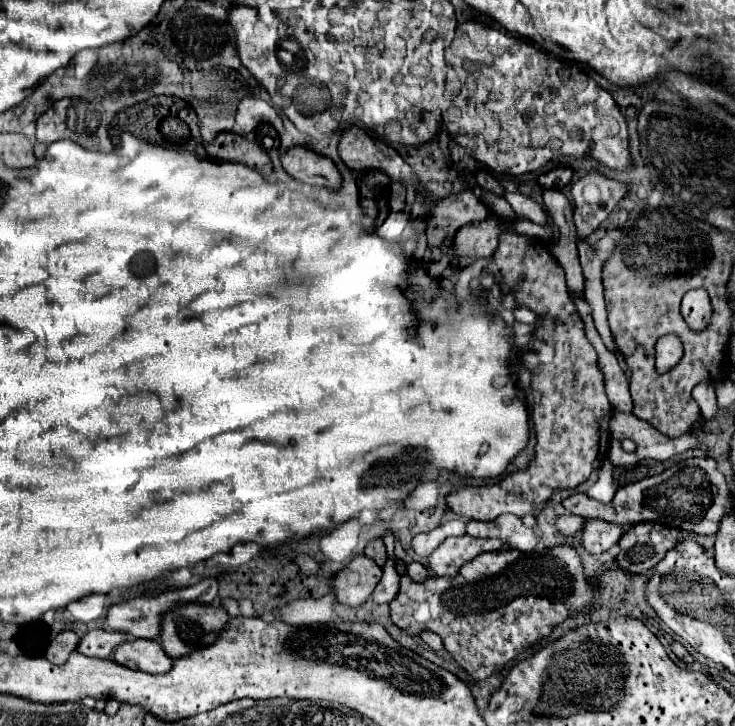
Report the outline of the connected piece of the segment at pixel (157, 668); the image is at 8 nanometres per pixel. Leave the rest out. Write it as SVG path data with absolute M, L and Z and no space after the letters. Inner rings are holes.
M156 640L124 642L118 646L114 660L126 668L142 670L148 674L166 674L174 664L174 660L162 650Z

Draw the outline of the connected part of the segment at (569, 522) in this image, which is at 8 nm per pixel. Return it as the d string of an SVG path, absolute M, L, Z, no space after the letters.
M568 514L568 516L560 516L560 518L556 520L556 526L558 526L558 530L560 530L562 534L574 536L574 534L578 534L578 532L584 528L584 522L586 522L586 518Z

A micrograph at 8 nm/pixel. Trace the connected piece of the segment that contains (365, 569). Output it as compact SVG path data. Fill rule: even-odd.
M364 554L354 556L348 566L334 578L334 592L338 602L346 606L360 606L364 604L376 584L382 578L382 568L374 564L374 560L366 558Z

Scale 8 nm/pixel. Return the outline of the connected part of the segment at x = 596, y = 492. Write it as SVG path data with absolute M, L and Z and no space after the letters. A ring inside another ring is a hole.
M604 460L602 468L598 470L598 482L592 486L590 498L608 504L616 494L616 484L614 484L614 464L610 460Z

